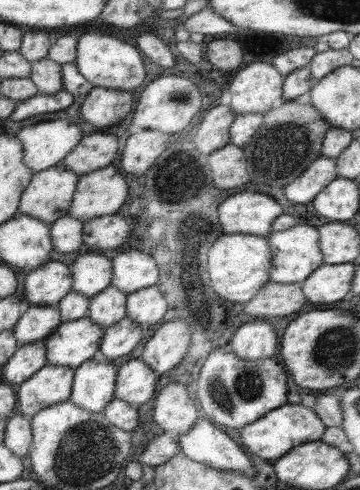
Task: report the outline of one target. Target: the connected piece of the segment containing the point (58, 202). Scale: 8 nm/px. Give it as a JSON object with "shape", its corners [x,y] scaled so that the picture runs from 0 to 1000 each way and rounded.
{"shape":[[[175,333],[156,335],[133,347],[92,353],[83,376],[61,394],[53,433],[144,457],[161,445],[192,437],[217,365],[219,359],[206,349],[189,347]]]}

